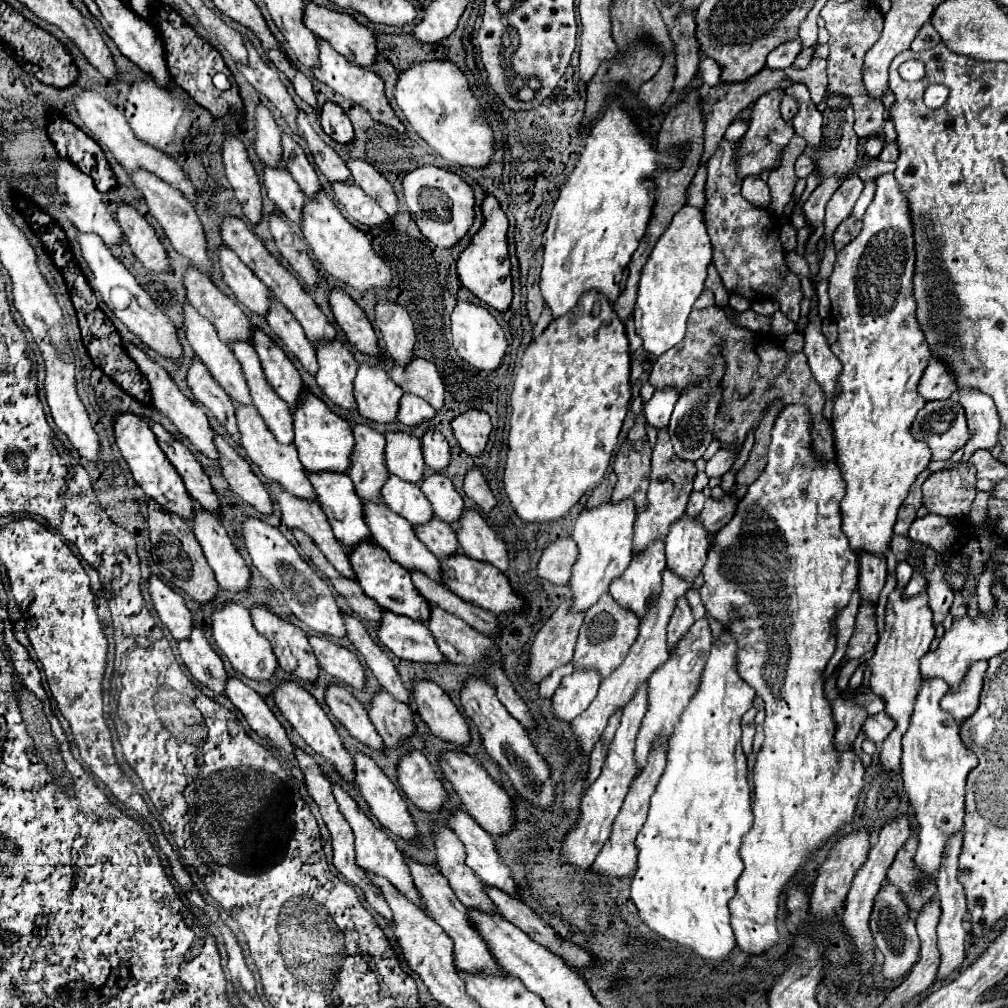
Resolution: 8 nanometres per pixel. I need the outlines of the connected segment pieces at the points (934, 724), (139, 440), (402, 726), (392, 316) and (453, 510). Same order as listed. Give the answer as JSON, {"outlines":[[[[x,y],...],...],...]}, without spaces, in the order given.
{"outlines":[[[[926,679],[916,697],[916,707],[910,719],[910,727],[902,737],[902,779],[908,803],[914,811],[914,819],[920,827],[918,831],[918,851],[914,857],[914,867],[928,877],[936,877],[940,869],[944,847],[954,833],[964,827],[964,787],[966,775],[978,765],[974,753],[970,753],[962,739],[960,729],[952,715],[940,709],[940,699],[946,695],[948,685],[942,679]]],[[[118,413],[118,415],[114,415],[114,437],[116,437],[116,445],[118,445],[124,461],[128,463],[128,467],[132,471],[134,481],[142,487],[142,491],[148,497],[152,497],[156,503],[160,503],[166,511],[172,511],[172,513],[180,515],[182,519],[190,521],[194,503],[182,483],[182,477],[176,473],[172,463],[166,459],[164,451],[158,447],[148,423],[144,419],[140,419],[136,413]]],[[[380,689],[368,705],[368,717],[388,747],[396,747],[412,735],[414,721],[406,703],[392,699],[388,691]]],[[[386,297],[376,299],[374,315],[376,315],[374,323],[384,337],[386,351],[390,353],[394,363],[406,365],[412,359],[412,347],[416,341],[410,315],[406,313],[406,309],[402,309],[398,303]]],[[[430,471],[420,483],[422,493],[432,503],[434,515],[446,523],[456,523],[464,511],[464,501],[444,473]]]]}

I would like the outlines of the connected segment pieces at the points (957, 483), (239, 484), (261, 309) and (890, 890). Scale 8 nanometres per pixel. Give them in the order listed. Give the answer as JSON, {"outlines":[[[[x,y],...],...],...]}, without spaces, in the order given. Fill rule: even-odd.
{"outlines":[[[[962,463],[952,471],[932,473],[922,485],[922,505],[934,515],[942,515],[950,519],[966,517],[972,507],[974,495],[976,495],[976,469],[970,467],[968,463]]],[[[214,435],[214,443],[218,449],[218,463],[222,467],[222,475],[228,481],[230,489],[244,503],[256,507],[260,513],[272,513],[270,495],[262,481],[252,473],[250,465],[236,453],[236,449],[222,435]]],[[[218,245],[216,255],[220,259],[222,279],[234,291],[236,299],[258,315],[266,315],[270,299],[268,287],[238,259],[236,253],[230,251],[228,245]]],[[[884,885],[874,901],[874,911],[870,917],[870,929],[874,935],[876,951],[882,957],[882,981],[900,981],[916,963],[920,951],[920,939],[916,935],[914,917],[910,915],[908,907],[902,903],[898,889],[894,885]]]]}

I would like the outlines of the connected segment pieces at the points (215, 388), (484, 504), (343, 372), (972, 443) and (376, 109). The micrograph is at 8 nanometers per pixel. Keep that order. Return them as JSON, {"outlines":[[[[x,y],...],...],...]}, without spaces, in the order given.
{"outlines":[[[[200,359],[192,361],[188,375],[186,375],[186,383],[188,383],[190,391],[194,393],[194,397],[212,411],[212,415],[228,429],[228,433],[238,443],[234,403],[230,401],[228,393],[212,379],[212,375],[206,371],[206,367],[200,363]]],[[[472,467],[472,469],[466,473],[466,477],[464,477],[464,493],[466,493],[466,497],[470,497],[470,499],[478,505],[478,509],[484,511],[484,513],[488,513],[488,511],[496,505],[496,499],[494,499],[494,495],[492,495],[486,479],[482,477],[482,473],[480,473],[476,467]]],[[[332,339],[332,343],[316,345],[318,357],[318,373],[316,383],[326,393],[326,397],[340,405],[342,409],[356,409],[356,401],[352,395],[352,381],[356,377],[358,363],[354,355],[346,349],[340,339]]],[[[960,391],[960,405],[966,411],[968,429],[972,437],[964,445],[964,455],[972,455],[978,449],[992,449],[998,443],[1000,419],[994,401],[980,391]]],[[[318,39],[318,51],[320,51],[320,55],[318,55],[318,65],[312,67],[312,73],[314,73],[314,77],[316,77],[318,81],[330,85],[330,87],[332,87],[336,93],[340,93],[342,97],[346,97],[346,99],[350,99],[350,101],[362,105],[364,109],[368,109],[368,113],[372,115],[372,119],[376,119],[378,123],[390,125],[390,127],[394,127],[394,129],[400,131],[400,133],[404,131],[404,125],[398,121],[396,113],[392,111],[392,107],[390,107],[388,101],[386,101],[384,83],[382,83],[382,79],[380,79],[374,71],[364,69],[364,67],[356,67],[356,65],[348,63],[348,59],[344,59],[344,55],[340,55],[330,43],[324,43],[324,39]]]]}

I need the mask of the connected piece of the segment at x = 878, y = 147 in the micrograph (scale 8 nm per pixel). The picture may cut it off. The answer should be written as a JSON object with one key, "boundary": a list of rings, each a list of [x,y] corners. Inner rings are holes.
{"boundary":[[[870,137],[866,141],[866,145],[864,145],[868,157],[878,157],[880,151],[882,151],[882,147],[884,147],[884,139],[880,139],[880,137]]]}

